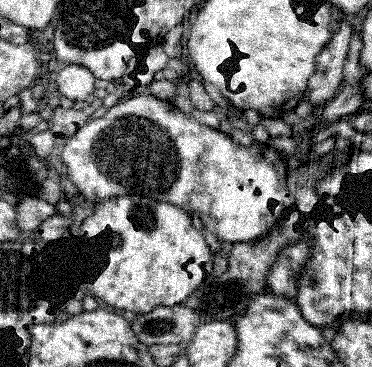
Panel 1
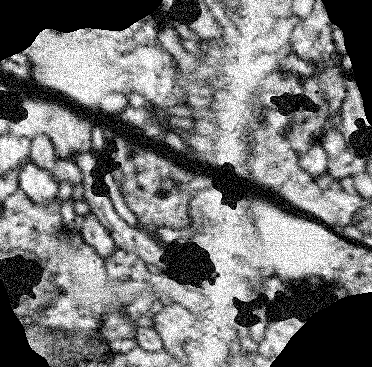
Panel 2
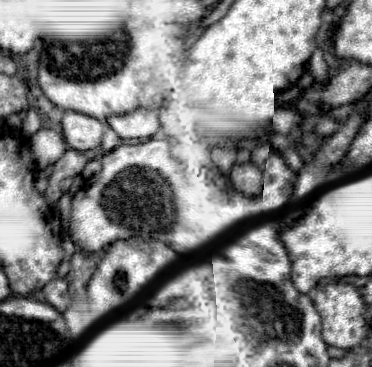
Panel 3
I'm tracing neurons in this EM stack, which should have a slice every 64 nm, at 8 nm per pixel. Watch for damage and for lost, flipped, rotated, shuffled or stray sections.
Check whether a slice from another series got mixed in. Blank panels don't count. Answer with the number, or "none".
2

